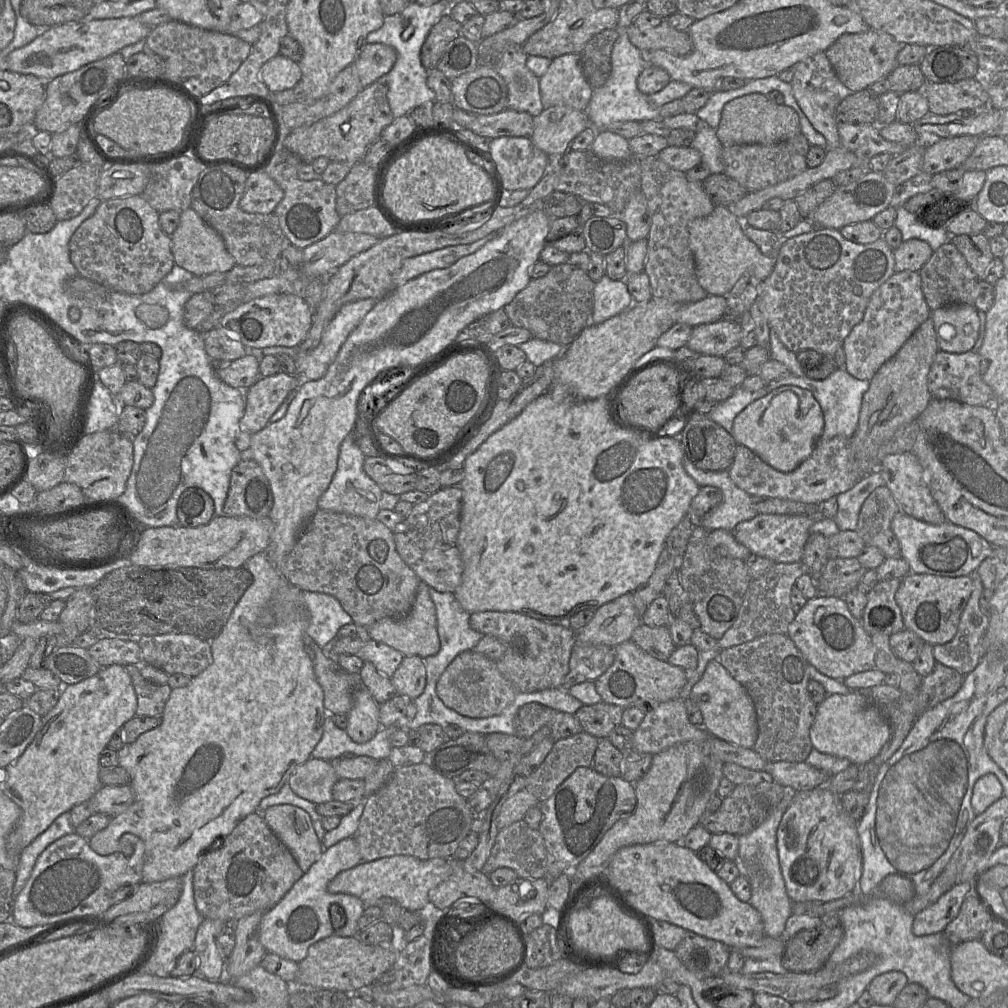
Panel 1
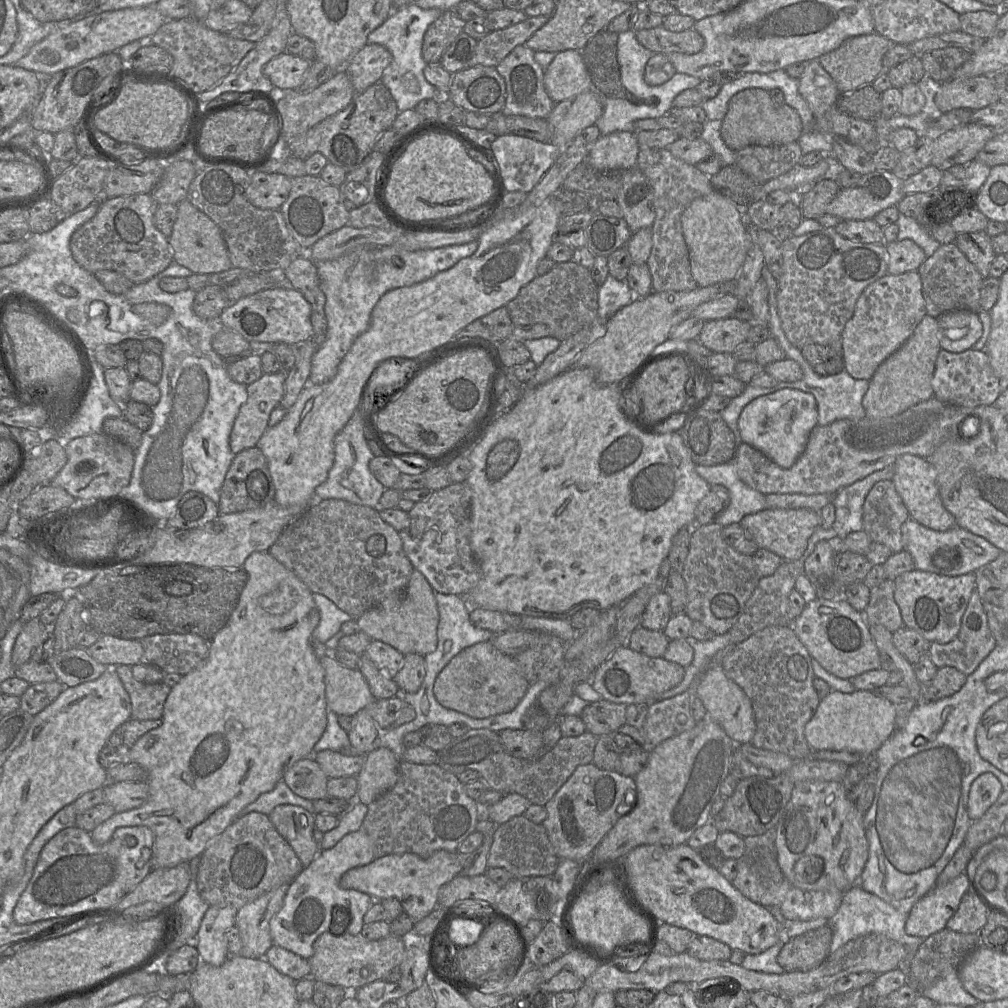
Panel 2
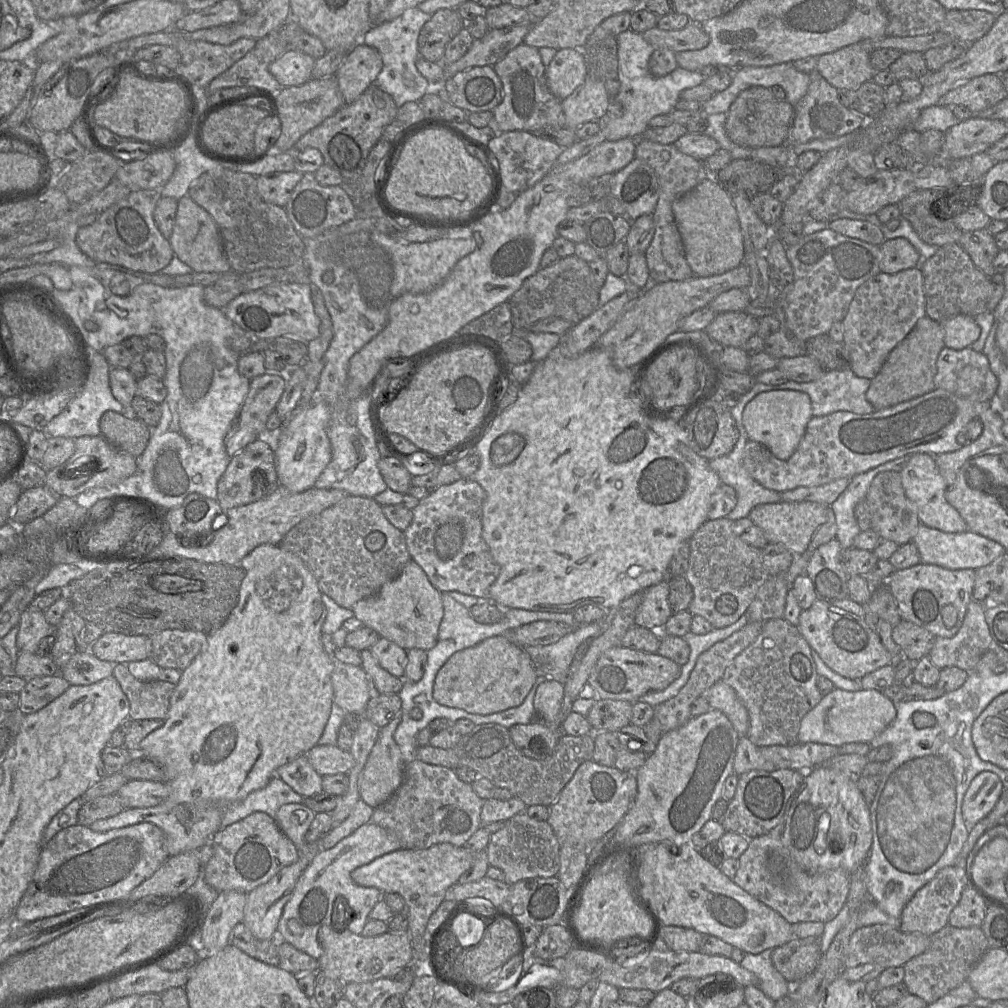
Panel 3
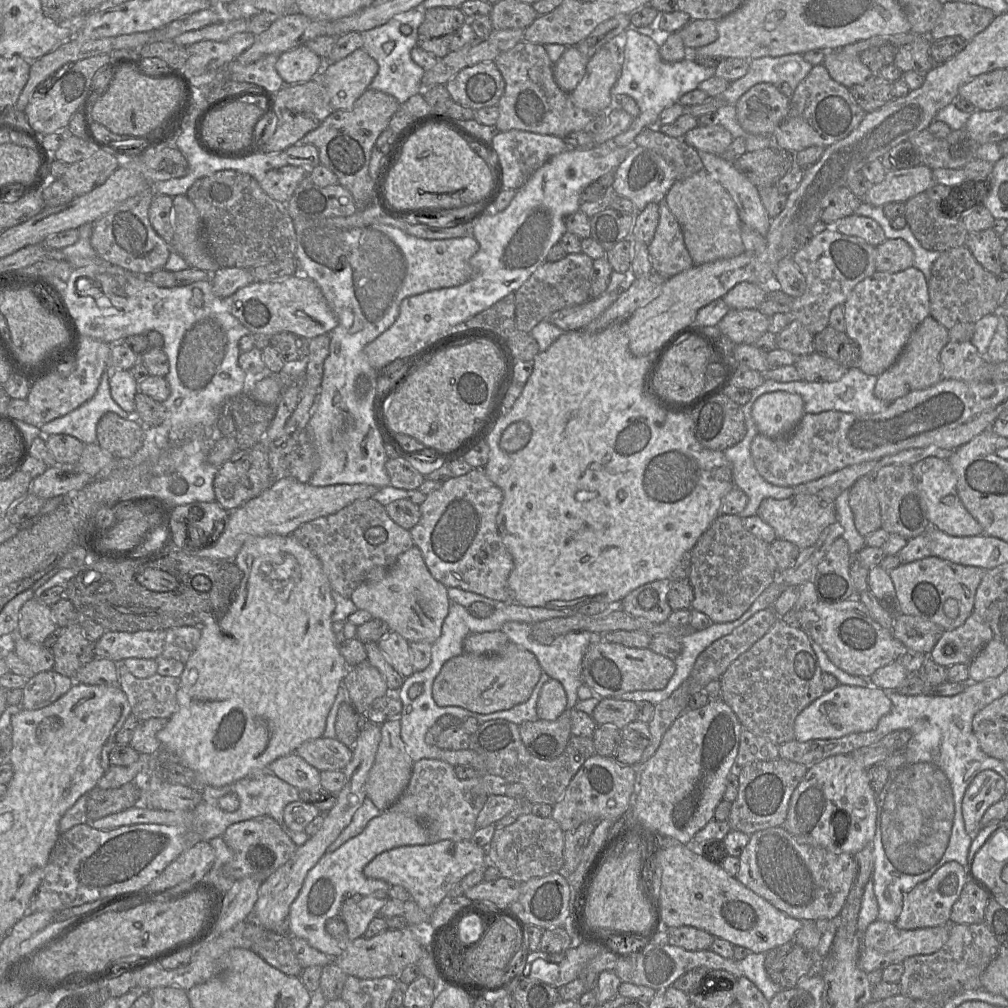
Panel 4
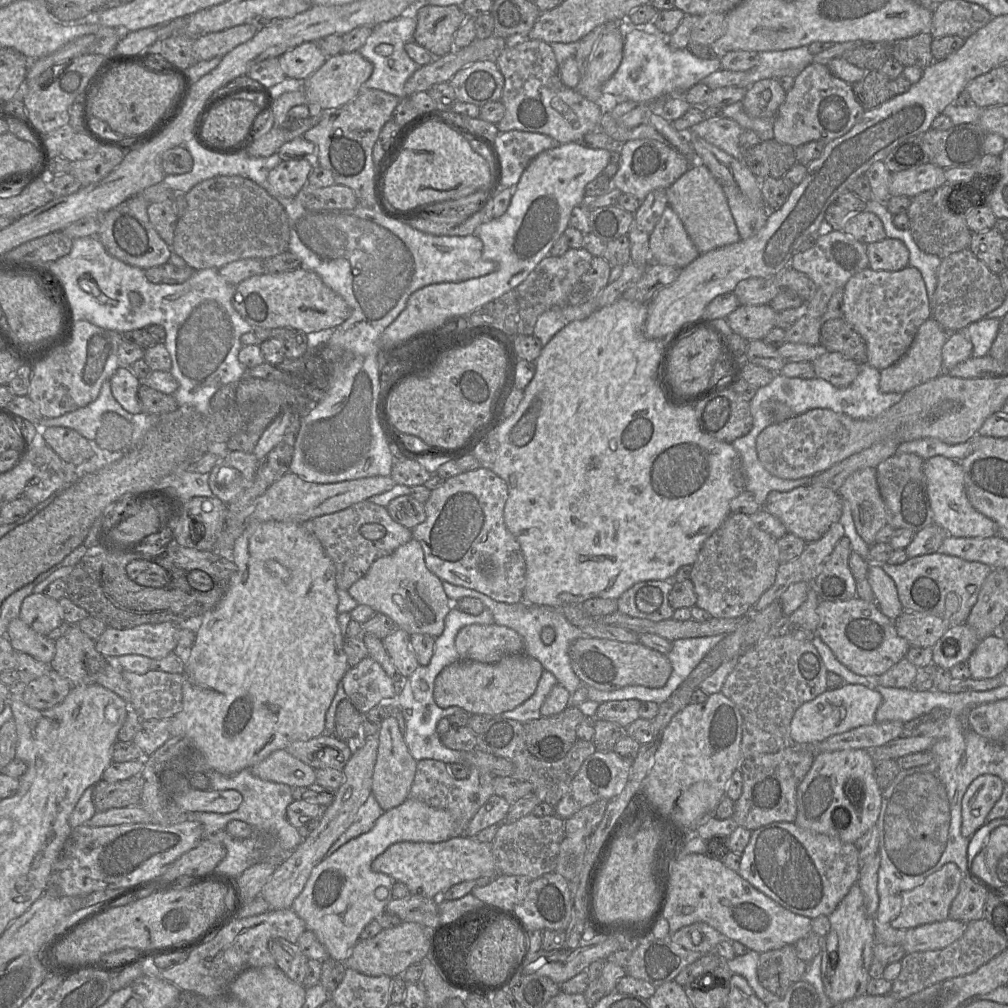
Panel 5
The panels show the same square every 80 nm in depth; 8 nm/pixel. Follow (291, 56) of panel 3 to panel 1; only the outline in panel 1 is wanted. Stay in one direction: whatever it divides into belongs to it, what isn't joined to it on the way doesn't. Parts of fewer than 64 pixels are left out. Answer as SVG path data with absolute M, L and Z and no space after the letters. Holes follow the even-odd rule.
M281 54L268 60L260 68L260 79L270 93L291 89L301 78L299 63Z

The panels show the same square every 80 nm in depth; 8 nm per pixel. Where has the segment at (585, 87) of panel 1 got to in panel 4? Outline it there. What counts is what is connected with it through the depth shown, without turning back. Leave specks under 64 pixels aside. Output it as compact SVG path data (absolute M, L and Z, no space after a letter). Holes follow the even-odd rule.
M568 46L553 64L553 75L557 85L571 93L582 80L587 65L587 56L578 46Z

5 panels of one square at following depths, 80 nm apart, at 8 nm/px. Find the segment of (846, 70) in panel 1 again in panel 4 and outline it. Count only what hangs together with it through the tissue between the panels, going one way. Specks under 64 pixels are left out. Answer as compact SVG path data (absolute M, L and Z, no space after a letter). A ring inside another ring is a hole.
M827 51L823 63L829 75L848 89L861 84L873 73L865 66L859 55L850 55L841 51Z

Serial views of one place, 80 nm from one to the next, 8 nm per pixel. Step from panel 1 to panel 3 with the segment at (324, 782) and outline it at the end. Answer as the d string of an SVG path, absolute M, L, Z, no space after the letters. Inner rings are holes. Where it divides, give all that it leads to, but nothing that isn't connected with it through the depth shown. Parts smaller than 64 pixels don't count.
M306 755L279 766L275 775L303 797L314 796L323 791L322 776L315 771Z

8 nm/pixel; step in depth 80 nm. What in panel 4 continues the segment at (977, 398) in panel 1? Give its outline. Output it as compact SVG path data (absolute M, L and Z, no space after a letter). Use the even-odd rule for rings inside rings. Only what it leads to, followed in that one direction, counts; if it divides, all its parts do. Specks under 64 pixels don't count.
M949 341L940 352L941 379L991 382L989 362L970 341Z

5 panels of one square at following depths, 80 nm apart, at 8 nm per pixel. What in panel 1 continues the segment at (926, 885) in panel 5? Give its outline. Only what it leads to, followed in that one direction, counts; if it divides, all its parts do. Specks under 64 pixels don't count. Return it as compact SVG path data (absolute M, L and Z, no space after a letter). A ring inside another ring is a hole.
M964 882L953 885L934 904L914 915L913 934L925 936L943 932L945 927L957 917L965 897L972 892L971 884Z

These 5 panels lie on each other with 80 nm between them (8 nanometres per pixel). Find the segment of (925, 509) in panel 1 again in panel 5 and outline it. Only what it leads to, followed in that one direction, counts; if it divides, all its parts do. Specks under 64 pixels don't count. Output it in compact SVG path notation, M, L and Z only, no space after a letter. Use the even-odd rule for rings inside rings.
M933 456L924 461L923 471L934 524L941 527L948 536L955 538L989 538L997 535L996 524L975 510L968 501L960 461Z

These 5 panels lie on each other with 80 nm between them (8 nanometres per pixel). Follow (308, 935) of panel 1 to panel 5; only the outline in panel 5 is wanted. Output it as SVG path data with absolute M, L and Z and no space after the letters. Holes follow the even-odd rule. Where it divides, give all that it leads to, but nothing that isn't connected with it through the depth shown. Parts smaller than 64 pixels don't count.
M408 797L400 805L383 812L370 831L350 839L331 856L325 857L315 866L304 889L294 900L291 908L305 922L306 930L312 931L316 935L329 956L337 961L344 962L350 956L353 947L360 940L360 933L364 927L370 921L385 913L386 905L393 899L392 886L396 881L387 874L374 872L371 869L374 859L389 846L397 842L442 842L454 837L454 833L455 820L449 812ZM380 886L388 890L387 898L383 900L377 899L374 894L375 890Z

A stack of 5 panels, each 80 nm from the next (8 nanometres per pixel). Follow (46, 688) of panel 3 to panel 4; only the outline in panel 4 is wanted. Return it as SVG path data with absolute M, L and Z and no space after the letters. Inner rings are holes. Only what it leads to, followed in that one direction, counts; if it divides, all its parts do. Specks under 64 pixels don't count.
M55 670L35 674L26 680L21 707L26 710L44 708L66 694L73 684L72 678Z

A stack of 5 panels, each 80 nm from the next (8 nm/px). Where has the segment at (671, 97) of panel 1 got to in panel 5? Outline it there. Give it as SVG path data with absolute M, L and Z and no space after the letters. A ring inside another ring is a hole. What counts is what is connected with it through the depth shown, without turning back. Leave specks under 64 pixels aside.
M625 29L622 61L602 86L603 94L623 96L637 103L661 103L671 96L683 95L705 77L721 69L720 58L701 59L688 48L673 49L655 30Z

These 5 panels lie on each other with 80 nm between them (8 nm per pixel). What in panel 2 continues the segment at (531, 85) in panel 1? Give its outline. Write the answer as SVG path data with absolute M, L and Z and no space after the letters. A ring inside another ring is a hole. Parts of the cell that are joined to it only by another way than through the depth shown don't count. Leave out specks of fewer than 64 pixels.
M524 45L516 46L497 66L496 70L506 84L506 102L502 114L547 119L555 103L548 96L544 86L544 70L534 58L535 52Z

